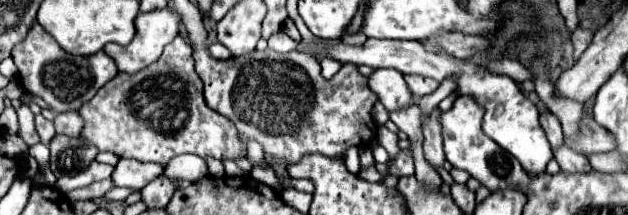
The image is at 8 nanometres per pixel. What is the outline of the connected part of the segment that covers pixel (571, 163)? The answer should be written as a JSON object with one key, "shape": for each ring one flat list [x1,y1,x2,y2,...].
{"shape":[[565,143,557,149,553,149,553,157,559,163,561,171,569,173,587,173,591,169,587,157,581,157,581,153,573,153]]}

